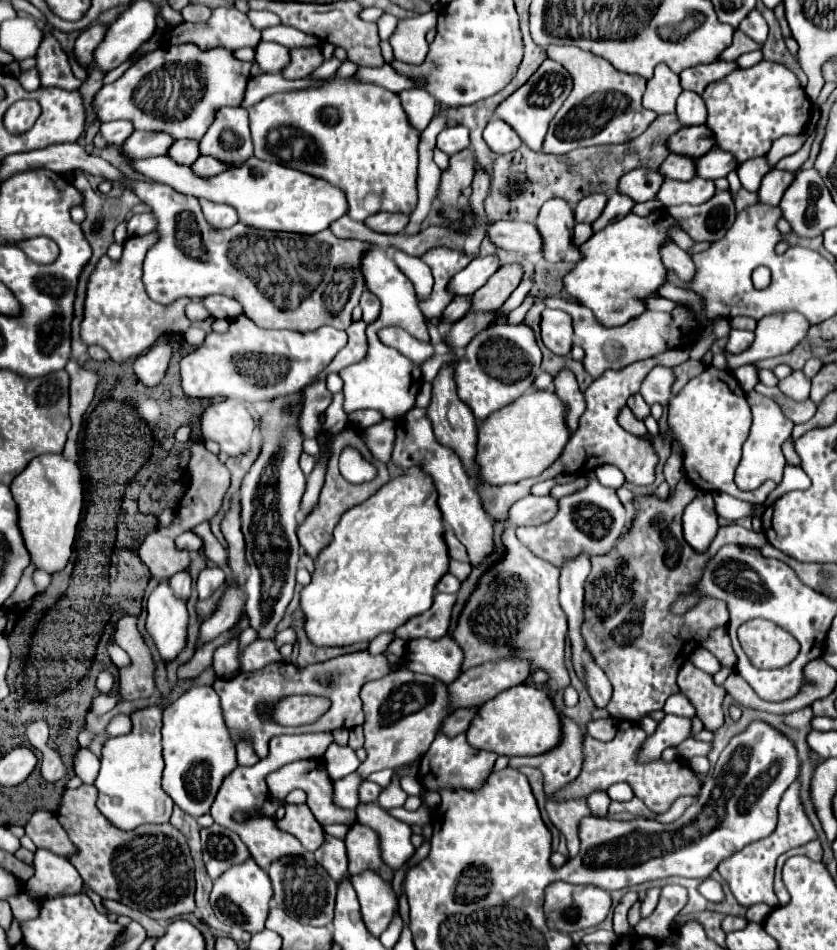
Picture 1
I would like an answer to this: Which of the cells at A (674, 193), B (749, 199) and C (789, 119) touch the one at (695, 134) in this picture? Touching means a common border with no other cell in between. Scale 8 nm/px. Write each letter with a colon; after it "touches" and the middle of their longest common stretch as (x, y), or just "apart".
A: apart
B: apart
C: touches (712, 134)

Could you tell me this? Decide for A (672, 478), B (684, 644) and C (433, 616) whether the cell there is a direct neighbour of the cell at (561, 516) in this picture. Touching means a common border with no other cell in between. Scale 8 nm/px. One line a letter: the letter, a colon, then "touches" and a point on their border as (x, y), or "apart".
A: apart
B: touches (611, 548)
C: apart

